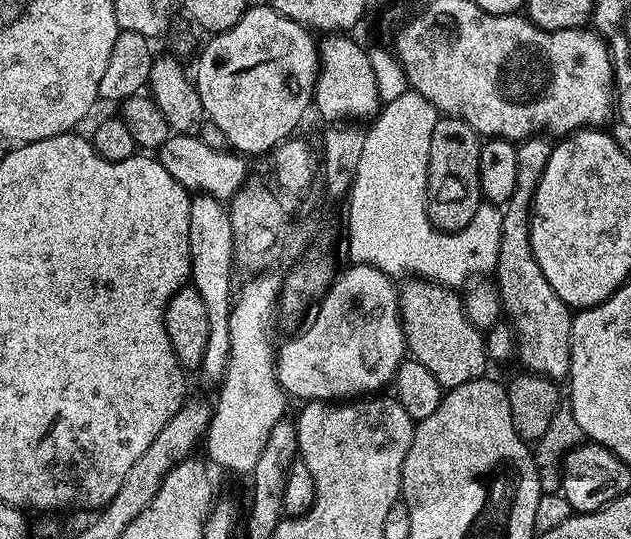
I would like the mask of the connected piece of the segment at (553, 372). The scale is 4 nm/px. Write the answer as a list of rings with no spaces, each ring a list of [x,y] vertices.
[[[544,135],[525,137],[516,145],[516,154],[518,155],[516,186],[502,209],[502,239],[494,270],[494,278],[496,277],[494,285],[498,290],[503,316],[511,324],[516,339],[515,356],[518,361],[520,357],[521,363],[524,364],[521,366],[533,373],[541,373],[544,377],[561,379],[560,377],[567,378],[572,372],[572,319],[574,313],[567,303],[557,295],[554,287],[550,287],[550,283],[546,283],[546,275],[542,275],[542,267],[538,267],[538,259],[534,259],[529,233],[532,195],[542,177],[542,171],[546,169],[546,163],[552,154],[552,146],[553,142]]]

